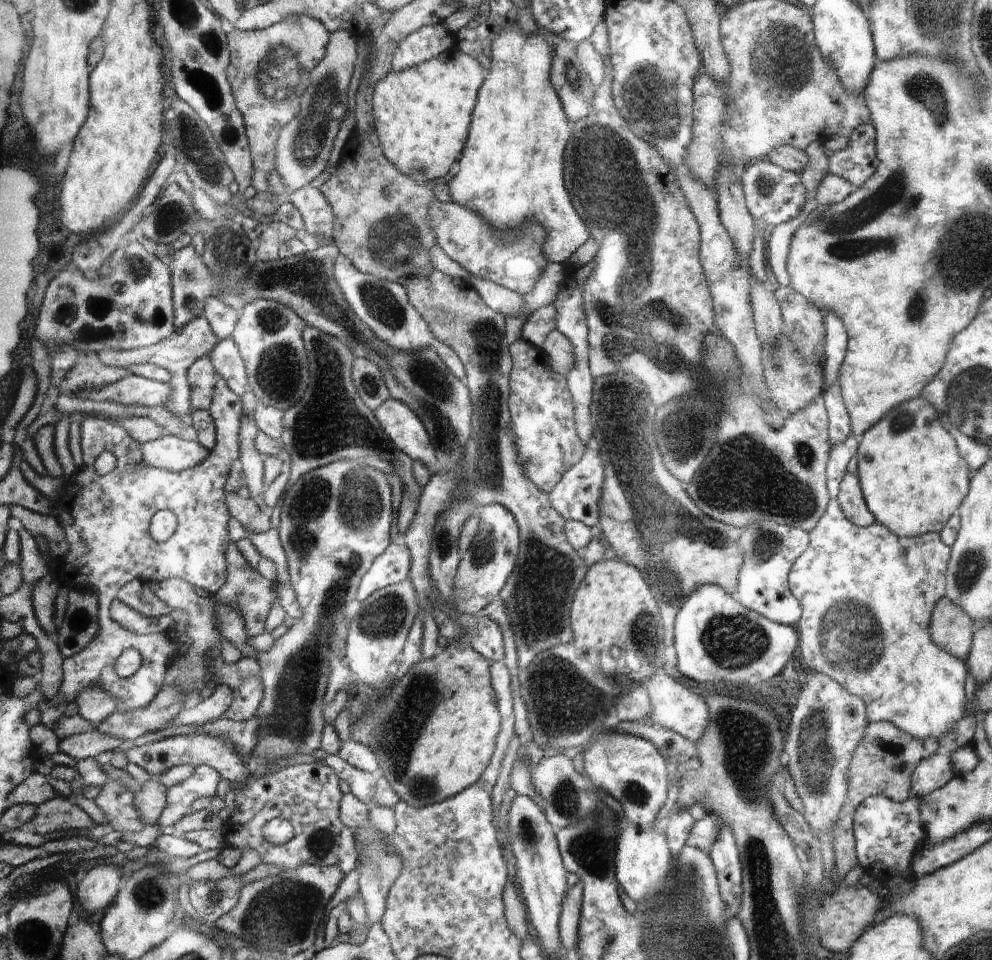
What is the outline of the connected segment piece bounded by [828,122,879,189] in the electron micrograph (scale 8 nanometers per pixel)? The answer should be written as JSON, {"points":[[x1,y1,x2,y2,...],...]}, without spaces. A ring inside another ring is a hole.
{"points":[[872,122,857,128,849,140,846,148,830,153,828,172,844,177,857,189,876,172,879,165,875,151,876,131]]}

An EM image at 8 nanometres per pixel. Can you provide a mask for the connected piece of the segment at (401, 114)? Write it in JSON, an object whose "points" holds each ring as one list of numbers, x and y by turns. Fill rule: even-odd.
{"points":[[454,47,426,63,400,72,391,70,384,79,379,80,372,98,375,126,383,143,383,152,401,173,412,177,412,180,420,181,420,184,434,178,444,178,448,174,450,166,460,158,462,150,465,150,470,116,474,104,478,102,479,90,485,83,484,74,486,72,477,58]]}

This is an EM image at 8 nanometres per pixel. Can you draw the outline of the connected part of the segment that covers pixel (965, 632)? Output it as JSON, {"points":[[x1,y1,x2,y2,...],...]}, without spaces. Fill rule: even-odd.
{"points":[[944,596,931,615,932,640,953,655,966,659,972,640,972,617,954,601]]}

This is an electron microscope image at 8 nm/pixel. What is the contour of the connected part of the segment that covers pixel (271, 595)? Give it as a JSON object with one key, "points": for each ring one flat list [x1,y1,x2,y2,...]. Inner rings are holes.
{"points":[[232,543,227,550,227,559,229,566,228,582,223,586,223,590,217,593,218,601,230,603,237,606,247,620,248,636,258,636,264,633,264,623,270,606,277,600,277,583,269,581,263,577,255,568,248,564,248,559,244,556,242,549,237,543]]}

